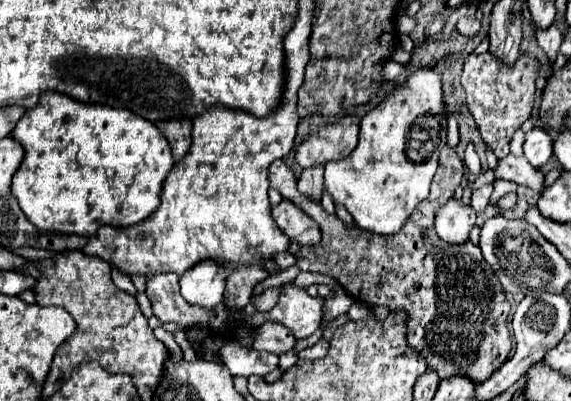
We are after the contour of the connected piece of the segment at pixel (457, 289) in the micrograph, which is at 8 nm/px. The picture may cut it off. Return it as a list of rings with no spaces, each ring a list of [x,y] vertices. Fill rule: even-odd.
[[[445,145],[429,197],[421,201],[405,227],[393,237],[377,237],[359,227],[347,227],[339,217],[325,213],[321,203],[309,201],[297,191],[293,171],[281,159],[269,167],[269,187],[295,201],[321,227],[321,245],[297,255],[301,271],[333,277],[359,303],[381,305],[389,311],[403,309],[407,313],[409,347],[427,361],[429,369],[437,371],[441,379],[469,377],[473,383],[483,383],[507,361],[511,351],[511,335],[507,331],[509,301],[493,269],[481,257],[481,249],[471,241],[459,247],[449,245],[437,237],[433,225],[437,209],[453,197],[464,173],[465,165],[455,149]]]

